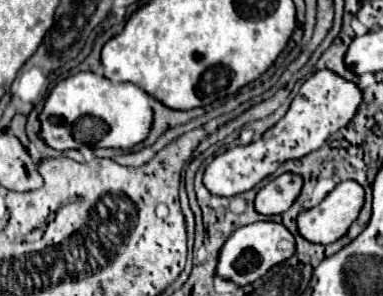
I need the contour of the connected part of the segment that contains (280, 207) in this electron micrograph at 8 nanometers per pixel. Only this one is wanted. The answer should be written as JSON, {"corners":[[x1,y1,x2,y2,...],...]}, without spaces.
{"corners":[[282,174,274,180,270,180,270,184,266,184,254,200,254,208,258,214,264,216,276,216,286,212,292,202,298,198,302,188,302,178,296,174]]}

